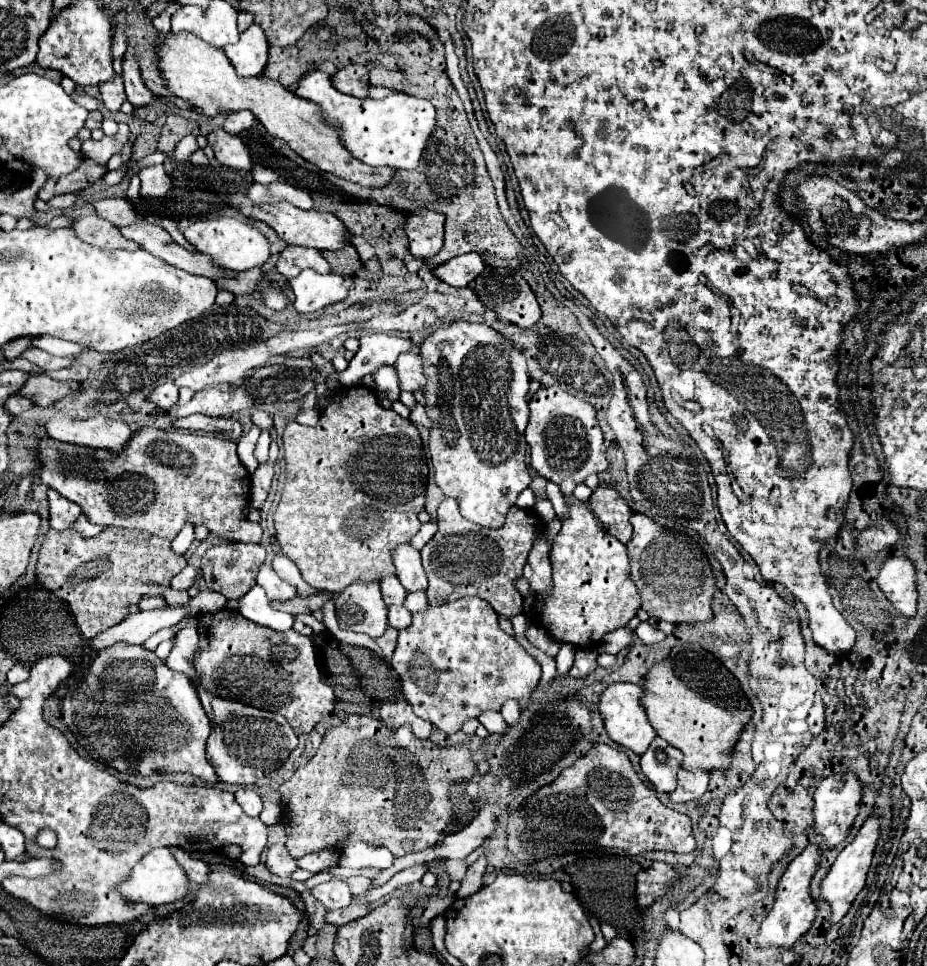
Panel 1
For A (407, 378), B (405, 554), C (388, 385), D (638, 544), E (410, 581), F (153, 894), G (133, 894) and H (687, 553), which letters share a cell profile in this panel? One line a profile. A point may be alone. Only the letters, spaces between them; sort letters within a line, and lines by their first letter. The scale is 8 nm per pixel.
A
B E
C
D H
F G

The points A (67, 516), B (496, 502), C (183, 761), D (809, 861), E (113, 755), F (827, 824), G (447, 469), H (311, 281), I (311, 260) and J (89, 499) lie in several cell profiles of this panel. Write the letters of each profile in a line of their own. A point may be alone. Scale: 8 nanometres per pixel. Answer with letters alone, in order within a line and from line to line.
A
B G
C E
D
F
H
I
J

